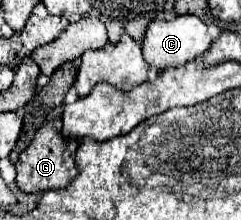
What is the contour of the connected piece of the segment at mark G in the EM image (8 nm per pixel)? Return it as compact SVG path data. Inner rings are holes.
M54 121L44 123L32 143L20 153L18 165L16 165L16 185L18 189L26 193L44 193L48 189L62 189L76 177L76 165L74 165L74 153L76 153L78 141L76 139L64 139L62 133L56 129Z

